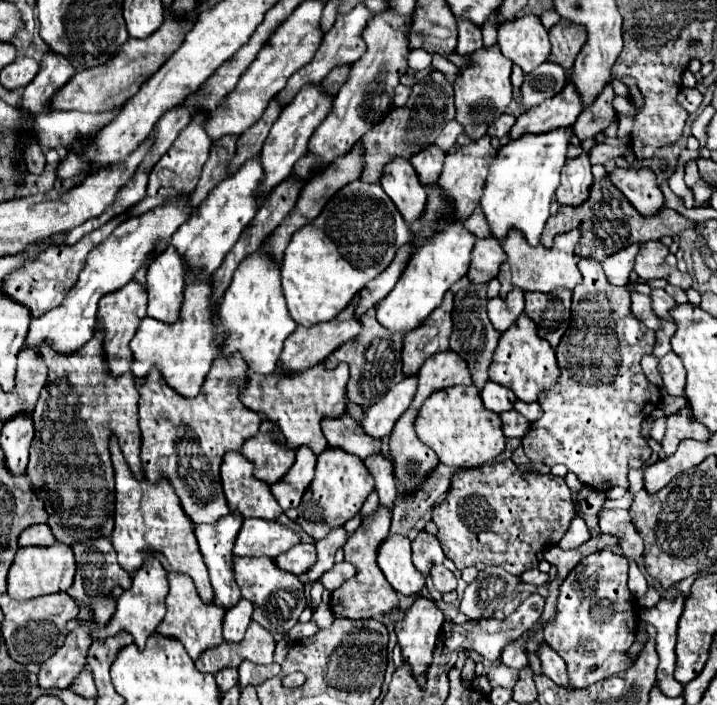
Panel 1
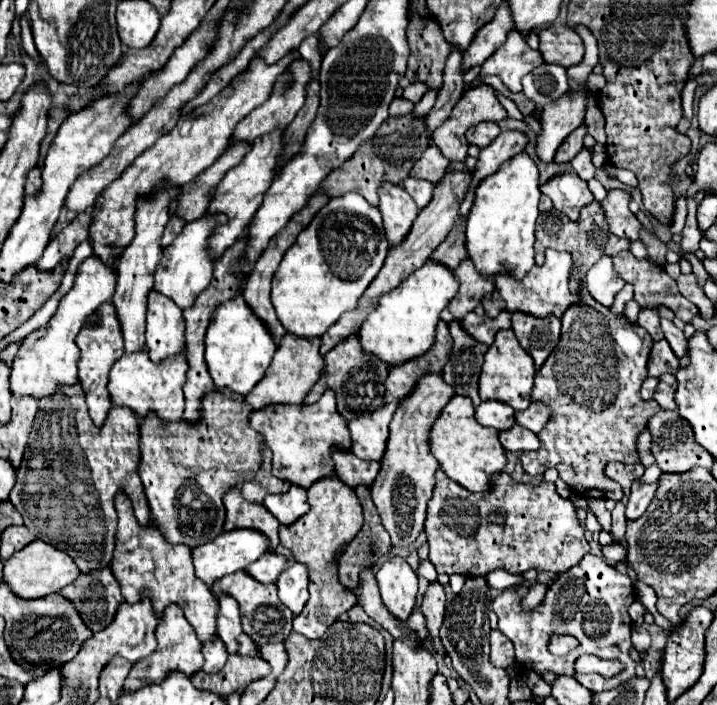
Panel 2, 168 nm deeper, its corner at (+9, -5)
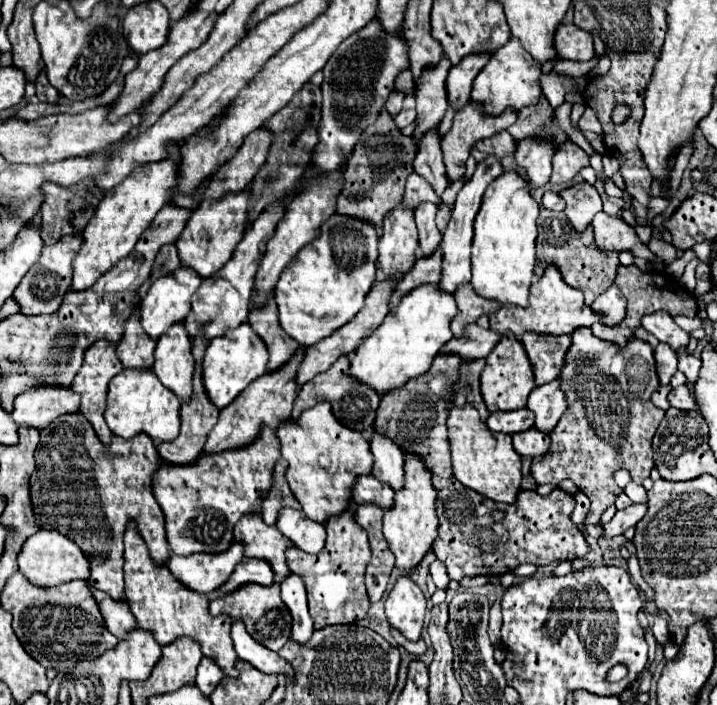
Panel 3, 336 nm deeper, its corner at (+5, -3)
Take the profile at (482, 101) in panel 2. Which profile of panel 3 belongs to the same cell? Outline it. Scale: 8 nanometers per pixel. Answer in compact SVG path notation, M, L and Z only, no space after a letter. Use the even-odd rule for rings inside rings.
M469 100L453 118L453 126L451 130L443 136L441 140L441 148L443 148L443 156L445 156L445 166L447 166L447 176L451 180L457 180L465 174L465 160L469 158L471 146L473 142L481 140L481 138L489 138L501 130L507 130L513 122L517 122L517 112L513 110L505 110L501 114L485 114L485 104L483 102L473 102Z

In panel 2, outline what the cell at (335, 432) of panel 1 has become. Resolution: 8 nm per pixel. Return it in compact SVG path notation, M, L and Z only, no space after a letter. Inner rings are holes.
M345 450L333 452L333 462L335 462L335 476L349 488L357 488L361 484L371 488L379 472L377 462L361 460L353 452L345 452Z

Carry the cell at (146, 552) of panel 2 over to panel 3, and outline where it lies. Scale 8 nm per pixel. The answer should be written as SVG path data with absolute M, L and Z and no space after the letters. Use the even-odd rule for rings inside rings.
M129 520L125 532L125 598L131 606L133 616L137 618L137 626L151 630L159 644L169 644L177 636L191 636L201 644L205 656L215 658L215 662L223 668L225 676L235 676L235 660L237 654L233 650L233 640L229 636L231 618L225 614L211 616L209 600L205 594L185 588L165 564L157 564L147 550L145 540L141 538L135 520Z

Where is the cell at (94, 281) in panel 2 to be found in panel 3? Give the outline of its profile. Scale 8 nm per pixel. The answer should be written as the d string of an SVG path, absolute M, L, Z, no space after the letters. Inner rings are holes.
M31 386L15 398L11 414L17 426L43 430L49 428L57 416L77 412L79 402L81 394L77 394L71 386Z

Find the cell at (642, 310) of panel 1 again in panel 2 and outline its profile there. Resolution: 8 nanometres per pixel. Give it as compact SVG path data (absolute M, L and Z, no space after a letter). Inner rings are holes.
M657 308L641 310L641 312L639 312L639 326L645 328L645 330L651 334L651 338L653 338L655 342L663 338L663 332L661 332L661 324L659 324L659 320L661 320L661 318L659 318Z

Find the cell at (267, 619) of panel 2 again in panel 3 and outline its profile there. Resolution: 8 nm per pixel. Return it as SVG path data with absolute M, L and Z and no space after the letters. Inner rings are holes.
M245 584L239 590L227 592L219 598L215 598L209 606L209 612L213 616L217 614L227 614L233 620L241 618L247 626L247 632L263 646L267 646L269 650L281 650L283 644L289 640L291 636L291 614L287 610L287 606L281 600L279 594L279 584L273 586L257 586L257 584Z

